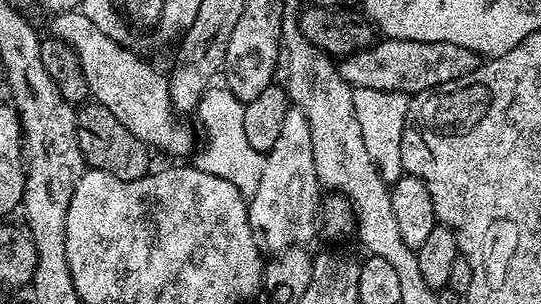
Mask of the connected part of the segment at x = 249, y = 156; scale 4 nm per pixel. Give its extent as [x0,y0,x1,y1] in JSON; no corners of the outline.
[195,90,265,196]

